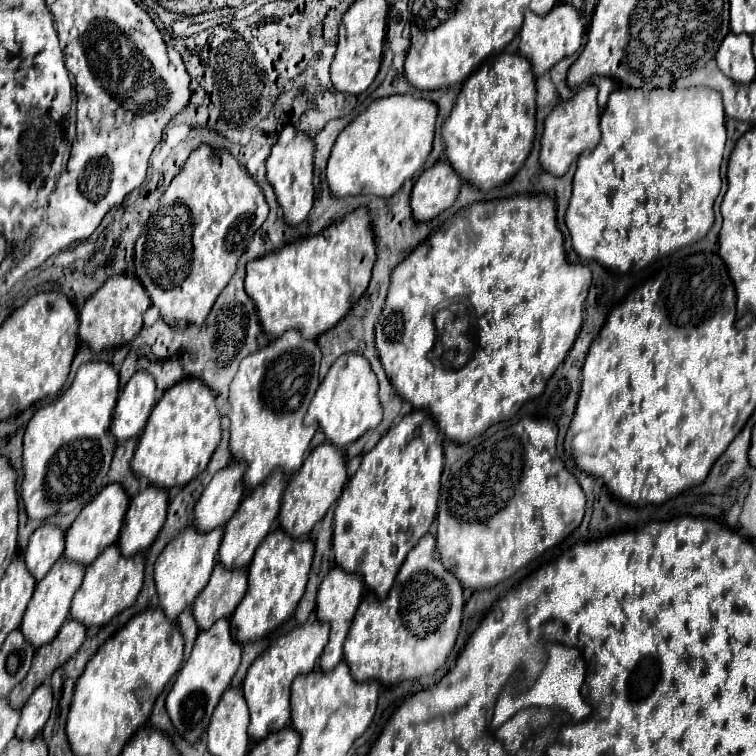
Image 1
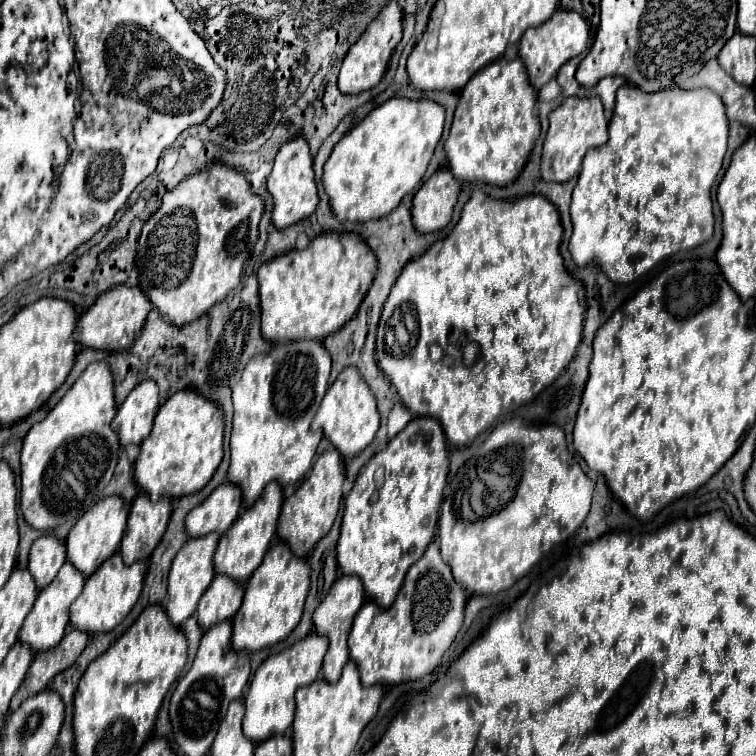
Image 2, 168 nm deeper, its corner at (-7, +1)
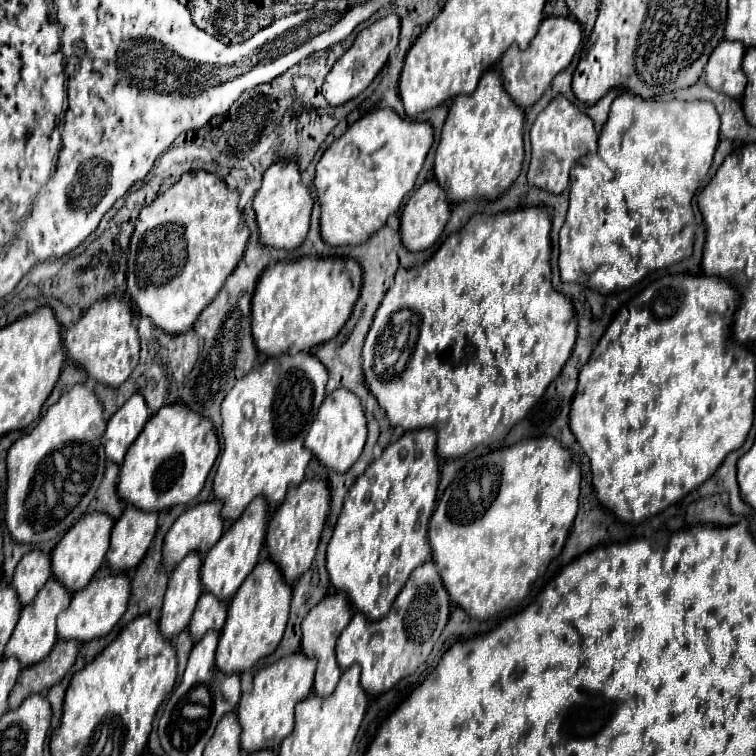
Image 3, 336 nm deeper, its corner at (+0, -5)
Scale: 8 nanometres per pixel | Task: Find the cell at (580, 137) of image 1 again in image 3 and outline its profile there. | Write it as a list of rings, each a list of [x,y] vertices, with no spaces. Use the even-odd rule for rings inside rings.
[[[562,94],[556,96],[536,118],[532,132],[532,160],[528,168],[528,186],[560,194],[570,184],[570,168],[576,164],[580,156],[594,154],[598,134],[594,130],[592,118],[576,108],[568,98]]]

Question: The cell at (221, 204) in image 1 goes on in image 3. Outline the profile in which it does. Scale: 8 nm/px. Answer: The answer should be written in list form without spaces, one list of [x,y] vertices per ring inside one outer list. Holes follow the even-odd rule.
[[[206,170],[186,172],[172,188],[144,206],[136,218],[136,230],[128,252],[128,292],[140,314],[148,316],[168,334],[182,334],[192,328],[198,314],[216,298],[226,278],[236,268],[246,250],[250,230],[238,210],[238,192],[230,190],[224,180]]]

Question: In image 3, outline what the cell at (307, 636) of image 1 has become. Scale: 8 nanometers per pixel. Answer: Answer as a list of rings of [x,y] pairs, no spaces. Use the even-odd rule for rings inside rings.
[[[296,652],[256,672],[252,692],[242,694],[238,704],[238,722],[242,728],[240,748],[244,752],[276,750],[278,744],[294,730],[294,708],[310,694],[314,670],[316,660],[308,658],[304,652]]]

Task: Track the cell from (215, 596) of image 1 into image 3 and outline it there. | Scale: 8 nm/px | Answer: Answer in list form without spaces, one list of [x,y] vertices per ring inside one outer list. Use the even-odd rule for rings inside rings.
[[[204,592],[196,604],[196,610],[194,610],[190,626],[188,626],[192,640],[198,642],[208,630],[220,632],[226,622],[226,610],[228,610],[226,602],[220,602],[212,594]]]

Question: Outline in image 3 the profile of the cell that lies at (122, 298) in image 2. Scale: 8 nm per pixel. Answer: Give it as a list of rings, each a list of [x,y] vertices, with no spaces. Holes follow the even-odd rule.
[[[110,296],[92,304],[84,316],[72,328],[68,328],[64,336],[64,348],[68,358],[80,364],[88,376],[96,378],[104,386],[118,388],[132,374],[140,358],[138,330],[132,326],[132,306],[118,296]]]

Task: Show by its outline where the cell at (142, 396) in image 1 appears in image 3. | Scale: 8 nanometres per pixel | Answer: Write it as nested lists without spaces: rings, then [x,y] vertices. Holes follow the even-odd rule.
[[[134,394],[110,420],[106,432],[102,434],[102,444],[106,448],[106,458],[122,464],[126,450],[142,432],[146,420],[150,418],[148,406],[140,394]]]

